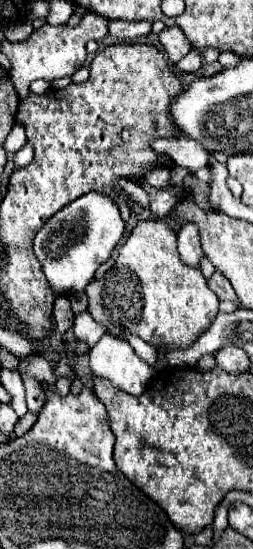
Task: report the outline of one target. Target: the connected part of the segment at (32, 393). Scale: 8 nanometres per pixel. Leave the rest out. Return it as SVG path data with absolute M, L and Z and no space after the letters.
M21 374L21 378L23 378L25 390L27 390L27 408L29 408L29 412L37 414L41 404L43 404L43 390L35 378L25 376L25 374Z

